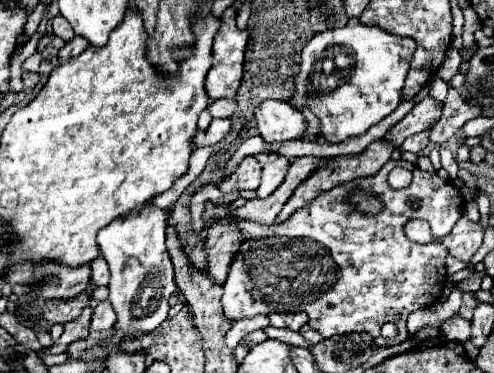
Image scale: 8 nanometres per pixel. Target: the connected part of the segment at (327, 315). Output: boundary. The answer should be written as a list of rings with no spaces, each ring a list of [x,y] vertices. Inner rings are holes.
[[[403,159],[399,161],[387,161],[383,169],[375,177],[367,177],[365,181],[351,181],[351,185],[339,185],[327,193],[321,193],[307,209],[301,209],[299,213],[293,213],[285,223],[281,225],[263,225],[257,221],[237,221],[245,241],[241,245],[239,255],[235,257],[229,277],[223,285],[223,309],[227,317],[231,319],[243,319],[253,317],[259,313],[273,313],[273,311],[285,311],[285,313],[299,313],[305,311],[309,315],[309,325],[319,331],[325,339],[335,333],[371,333],[375,337],[375,345],[379,347],[391,347],[403,343],[409,333],[405,329],[405,321],[409,313],[429,307],[435,303],[445,287],[447,271],[445,271],[445,257],[449,255],[445,245],[439,241],[433,243],[413,243],[405,237],[405,223],[411,219],[425,219],[431,223],[433,239],[443,239],[451,233],[457,219],[463,215],[465,199],[461,191],[449,181],[441,179],[437,173],[421,171],[419,167],[413,167],[413,181],[405,189],[391,189],[387,183],[387,175],[391,173],[397,163],[407,163]],[[353,189],[363,189],[365,193],[377,193],[383,201],[383,209],[377,215],[359,213],[353,209],[351,203],[347,203],[347,197]],[[409,197],[417,197],[421,201],[421,209],[411,209],[407,205]],[[385,323],[393,323],[399,333],[393,339],[381,337],[381,327]]]

